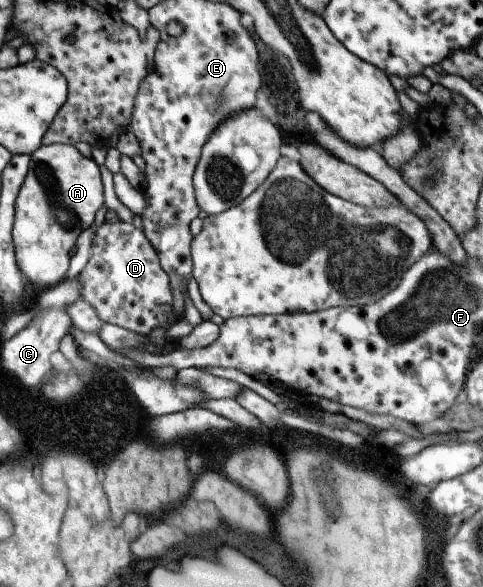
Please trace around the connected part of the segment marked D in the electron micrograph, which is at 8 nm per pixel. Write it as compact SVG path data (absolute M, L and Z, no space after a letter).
M117 221L115 224L102 223L91 240L91 253L85 267L78 273L80 297L94 307L95 313L105 324L115 324L138 334L148 334L154 329L163 328L176 317L172 310L173 296L169 278L161 269L157 254L146 240L144 233L133 224Z

